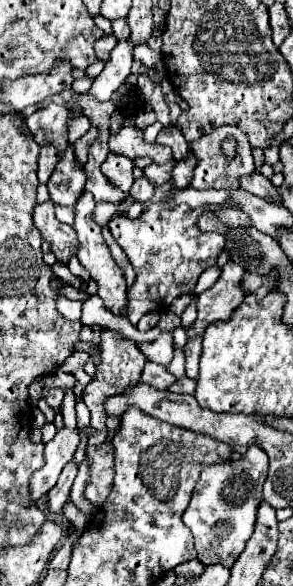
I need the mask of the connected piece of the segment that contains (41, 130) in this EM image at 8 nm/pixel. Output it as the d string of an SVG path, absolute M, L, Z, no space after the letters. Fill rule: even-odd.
M50 103L48 107L30 115L26 119L26 125L34 141L38 141L40 145L50 141L60 151L66 149L68 145L68 117L70 117L70 109L66 105Z

